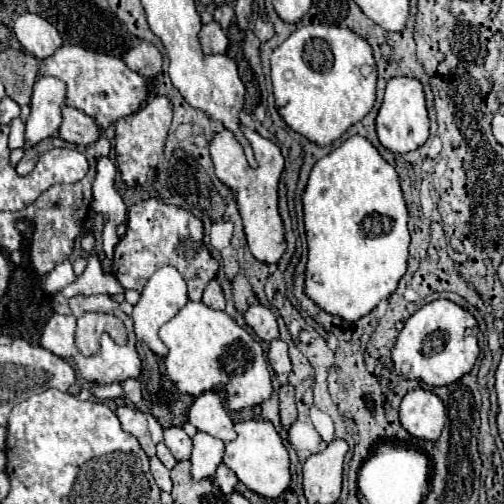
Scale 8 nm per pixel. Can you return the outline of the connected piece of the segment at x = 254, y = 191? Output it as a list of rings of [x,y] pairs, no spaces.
[[[223,130],[223,132],[213,136],[211,158],[215,164],[217,178],[221,182],[225,182],[229,188],[237,190],[237,206],[239,206],[239,212],[243,216],[245,236],[247,236],[247,244],[249,244],[251,254],[263,264],[277,264],[287,250],[283,220],[279,216],[279,206],[277,206],[279,204],[277,186],[279,186],[279,178],[283,172],[283,156],[281,156],[281,150],[277,144],[259,136],[257,132],[247,132],[247,136],[249,136],[249,142],[253,146],[257,164],[259,164],[257,170],[253,170],[247,164],[247,158],[243,154],[241,144],[235,140],[235,136],[229,130]]]

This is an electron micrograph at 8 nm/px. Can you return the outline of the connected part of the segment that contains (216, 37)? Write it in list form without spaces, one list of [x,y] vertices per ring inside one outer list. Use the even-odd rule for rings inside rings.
[[[209,22],[201,28],[201,34],[199,34],[199,42],[201,42],[201,48],[207,52],[207,54],[223,54],[229,46],[229,38],[227,38],[227,32],[221,28],[219,22]]]

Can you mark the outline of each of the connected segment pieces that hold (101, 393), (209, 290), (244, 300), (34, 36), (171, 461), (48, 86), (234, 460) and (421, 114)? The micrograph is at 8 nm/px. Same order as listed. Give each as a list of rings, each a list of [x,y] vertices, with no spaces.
[[[89,383],[89,387],[95,397],[106,400],[106,399],[116,399],[122,398],[130,408],[135,409],[136,406],[126,399],[124,395],[124,391],[120,384],[112,384],[112,385],[97,385],[94,383]]]
[[[213,278],[213,280],[207,284],[207,288],[205,288],[205,292],[203,292],[203,302],[205,302],[207,306],[215,308],[215,310],[225,310],[225,296],[223,296],[223,290],[221,290],[217,278]]]
[[[237,274],[233,278],[233,302],[239,312],[245,312],[249,308],[249,302],[257,302],[257,296],[251,288],[251,282],[243,274]]]
[[[21,14],[13,24],[15,38],[35,58],[47,58],[63,46],[63,38],[57,28],[37,14]]]
[[[159,442],[159,444],[157,444],[157,458],[159,458],[159,460],[161,460],[169,470],[177,464],[177,460],[173,458],[173,454],[169,452],[169,448],[167,448],[163,442]]]
[[[39,76],[31,98],[31,116],[25,122],[25,146],[31,148],[55,134],[67,102],[67,86],[55,76]]]
[[[247,420],[235,424],[237,438],[225,444],[223,462],[237,474],[237,478],[253,492],[265,498],[281,496],[291,484],[289,472],[289,452],[269,420]]]
[[[397,76],[387,82],[385,98],[377,114],[377,136],[379,142],[391,152],[411,152],[417,150],[429,138],[429,116],[423,84],[411,76]]]

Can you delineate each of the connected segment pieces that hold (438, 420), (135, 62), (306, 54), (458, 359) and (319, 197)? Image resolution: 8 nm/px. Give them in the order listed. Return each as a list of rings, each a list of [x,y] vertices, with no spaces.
[[[413,388],[401,400],[401,424],[417,438],[437,440],[445,424],[445,406],[437,394],[427,388]]]
[[[141,40],[137,46],[129,48],[125,54],[123,54],[123,60],[125,64],[135,70],[137,74],[145,76],[145,78],[153,78],[159,70],[161,70],[161,62],[163,62],[163,56],[161,52],[151,44],[151,42],[145,42]]]
[[[299,26],[271,54],[271,80],[277,112],[289,128],[319,146],[341,138],[375,104],[377,66],[369,42],[349,28]]]
[[[437,298],[423,308],[419,308],[403,326],[401,334],[397,336],[397,344],[391,352],[395,370],[411,380],[417,378],[429,386],[443,386],[453,384],[463,374],[467,374],[479,356],[479,322],[471,312],[461,308],[459,304]]]
[[[351,136],[325,158],[317,160],[303,194],[303,222],[309,244],[305,270],[305,292],[325,312],[337,314],[349,322],[369,314],[383,298],[389,298],[407,270],[409,258],[409,212],[399,184],[399,176],[387,164],[377,148],[363,136]]]

